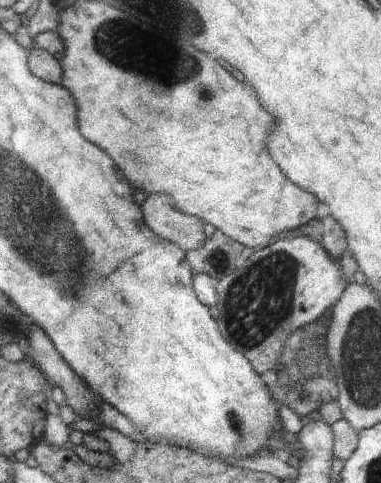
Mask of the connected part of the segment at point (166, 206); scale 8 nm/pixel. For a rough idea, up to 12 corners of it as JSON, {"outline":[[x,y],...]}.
{"outline":[[168,194],[148,196],[146,228],[182,250],[204,242],[202,220]]}

